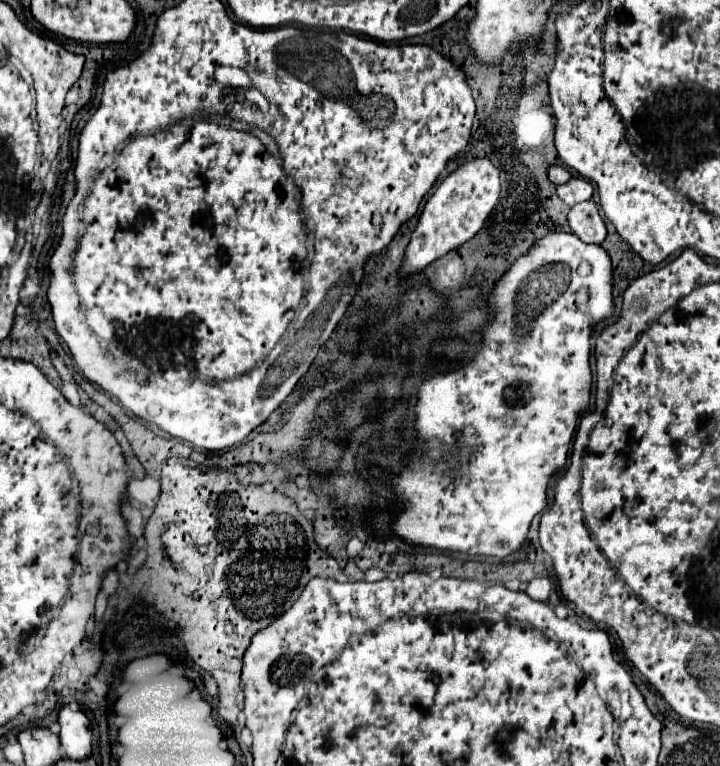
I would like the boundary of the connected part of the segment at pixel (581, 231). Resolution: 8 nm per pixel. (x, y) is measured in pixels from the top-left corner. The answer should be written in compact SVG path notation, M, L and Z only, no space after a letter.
M585 201L581 205L571 207L569 227L585 243L603 243L607 237L607 227L593 201Z

